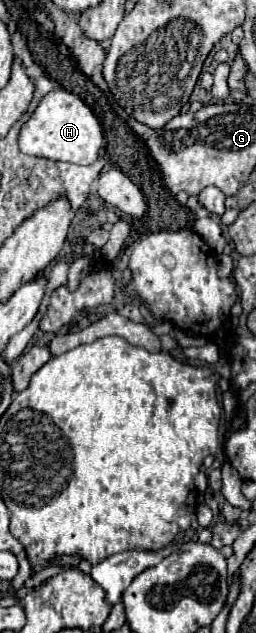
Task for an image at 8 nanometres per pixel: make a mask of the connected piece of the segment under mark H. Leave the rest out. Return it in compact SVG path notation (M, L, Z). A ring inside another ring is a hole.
M53 90L45 94L31 114L31 118L21 126L19 132L19 150L29 156L43 156L49 160L63 160L75 164L91 164L97 160L103 148L103 134L97 118L93 118L87 104L67 92L67 90Z

